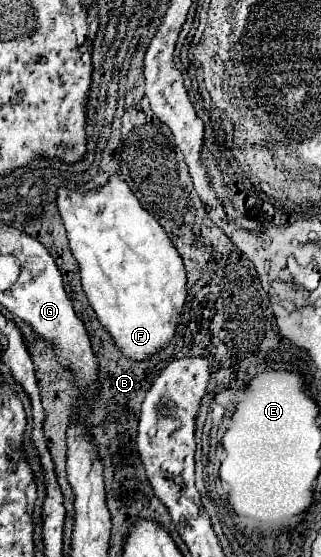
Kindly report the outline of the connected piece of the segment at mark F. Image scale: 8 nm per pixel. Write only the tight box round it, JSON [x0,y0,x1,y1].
[56,175,186,363]

